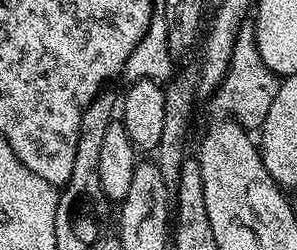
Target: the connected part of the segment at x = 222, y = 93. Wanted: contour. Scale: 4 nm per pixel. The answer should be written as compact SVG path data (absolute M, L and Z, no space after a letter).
M246 23L239 30L228 72L213 93L211 102L213 102L214 109L219 113L218 116L234 120L238 125L255 131L265 121L275 95L278 94L280 82L280 78L266 67L258 54L256 26Z

